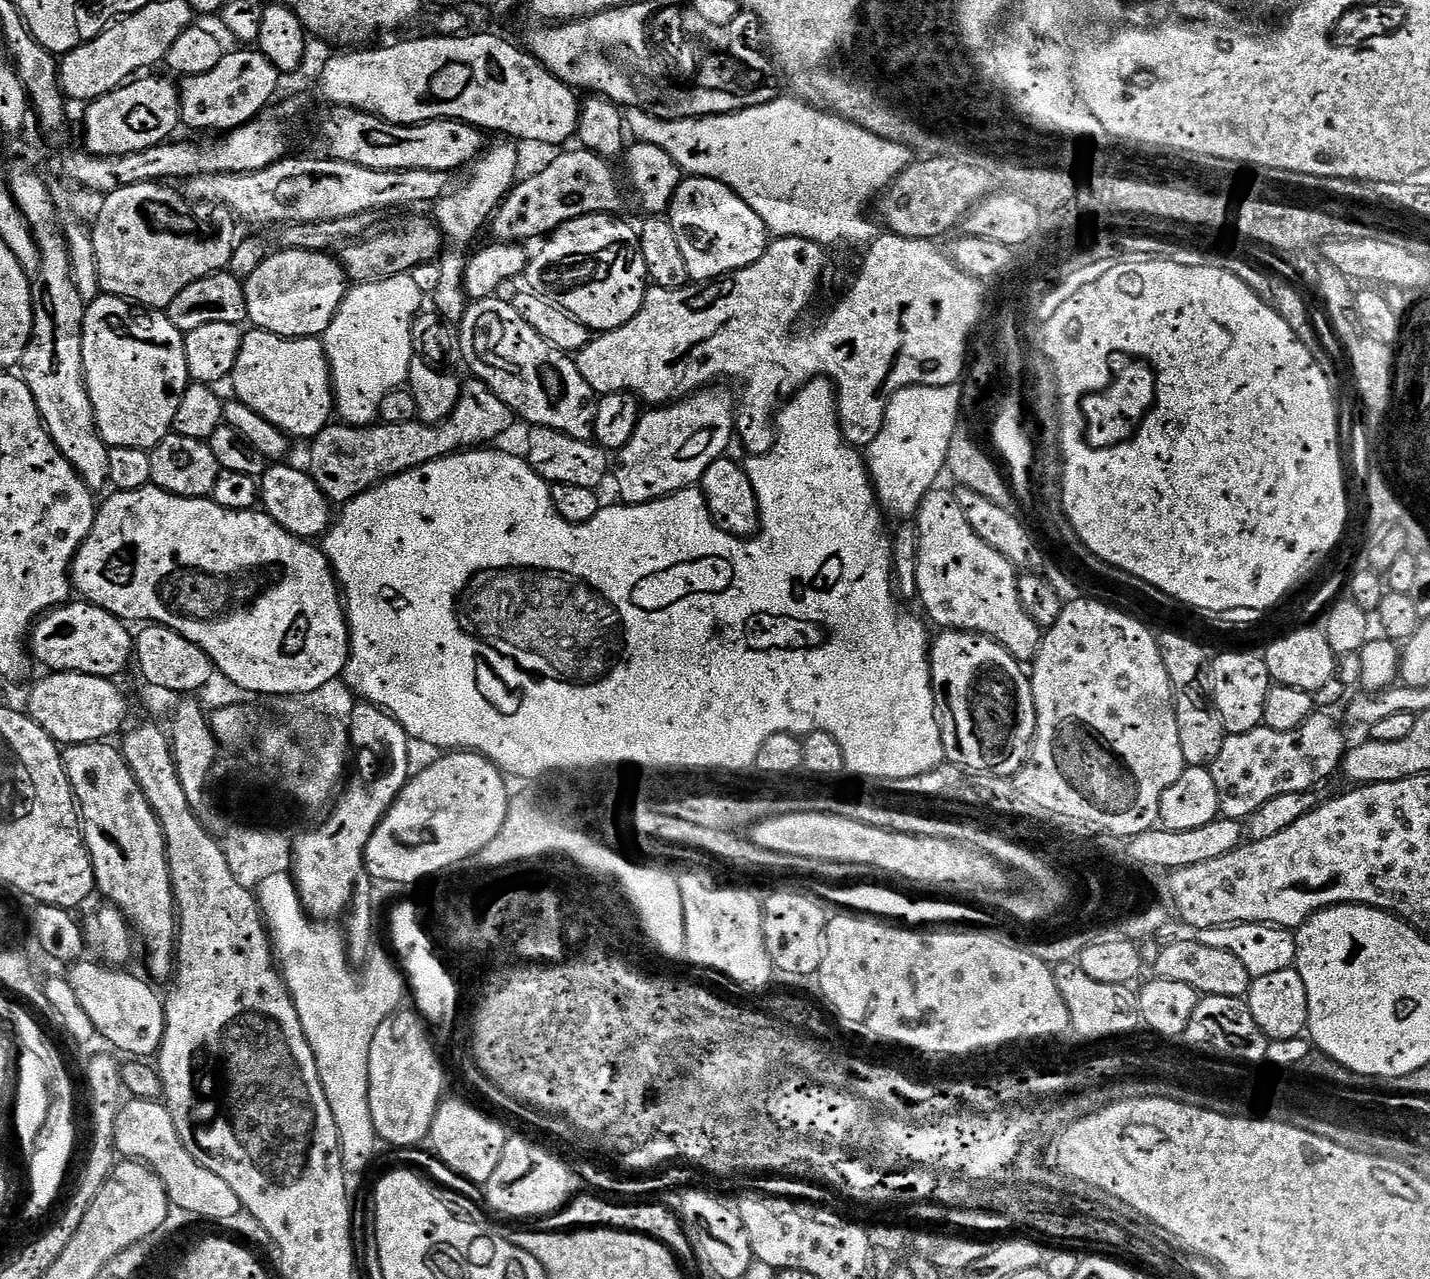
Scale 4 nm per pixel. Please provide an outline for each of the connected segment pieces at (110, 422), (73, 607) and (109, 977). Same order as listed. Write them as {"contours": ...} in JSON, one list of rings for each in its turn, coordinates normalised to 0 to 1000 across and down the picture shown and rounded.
{"contours":[[[[71,230],[64,235],[59,242],[59,257],[57,258],[57,286],[59,287],[59,298],[63,308],[63,314],[66,317],[66,327],[70,337],[70,341],[73,343],[76,350],[85,350],[91,349],[92,350],[100,350],[106,352],[111,349],[115,343],[120,338],[122,324],[124,324],[124,317],[127,315],[127,308],[130,308],[133,295],[130,286],[130,274],[129,273],[129,260],[124,259],[122,252],[114,243],[104,242],[101,239],[96,239],[90,235]]],[[[48,471],[41,475],[37,475],[25,486],[21,494],[22,512],[26,517],[28,515],[36,525],[57,525],[64,529],[84,530],[89,524],[90,519],[91,522],[94,516],[94,497],[92,493],[90,495],[90,489],[73,475],[69,475],[61,471],[55,471]]],[[[57,749],[54,751],[52,753],[50,754],[46,760],[46,765],[49,769],[49,772],[52,774],[52,778],[55,780],[55,784],[57,788],[59,790],[60,794],[63,796],[63,799],[65,800],[65,802],[67,804],[67,809],[69,811],[70,813],[73,812],[74,815],[79,816],[80,819],[82,819],[80,822],[82,823],[87,823],[90,827],[105,827],[102,826],[108,826],[110,823],[112,822],[112,817],[115,815],[115,782],[113,779],[111,779],[110,776],[108,776],[108,773],[106,772],[105,770],[103,769],[101,766],[97,766],[95,763],[92,763],[90,760],[85,760],[88,758],[85,758],[83,756],[81,755],[73,755],[72,753],[66,752],[67,754],[64,754],[62,751],[62,749]]]]}

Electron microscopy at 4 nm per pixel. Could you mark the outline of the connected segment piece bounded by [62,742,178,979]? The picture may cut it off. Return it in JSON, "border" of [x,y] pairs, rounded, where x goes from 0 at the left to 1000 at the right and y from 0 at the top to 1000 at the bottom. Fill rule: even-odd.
{"border":[[[76,580],[48,582],[43,590],[48,611],[57,637],[68,697],[76,708],[83,711],[94,731],[101,734],[106,762],[118,765],[123,754],[124,714],[117,677],[117,657],[86,589],[77,582]]]}

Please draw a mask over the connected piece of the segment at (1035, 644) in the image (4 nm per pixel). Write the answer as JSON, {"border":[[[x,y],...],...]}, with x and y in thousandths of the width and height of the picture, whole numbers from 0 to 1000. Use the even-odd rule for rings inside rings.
{"border":[[[652,383],[643,394],[642,401],[642,434],[641,436],[641,461],[642,469],[646,471],[649,478],[648,484],[655,488],[657,493],[668,493],[670,494],[681,494],[692,497],[697,500],[710,516],[721,518],[724,514],[727,507],[729,493],[717,480],[712,464],[711,442],[707,441],[695,427],[690,427],[684,418],[676,408],[676,402],[670,396],[668,387],[665,384]]]}

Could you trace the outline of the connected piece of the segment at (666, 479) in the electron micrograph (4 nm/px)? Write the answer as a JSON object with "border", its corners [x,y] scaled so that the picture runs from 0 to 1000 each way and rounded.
{"border":[[[487,308],[482,309],[480,311],[471,315],[469,317],[459,317],[455,321],[451,321],[446,330],[446,336],[443,336],[443,342],[441,342],[441,346],[438,346],[438,349],[434,351],[432,359],[434,364],[430,364],[429,375],[431,372],[431,382],[434,384],[433,390],[438,394],[453,394],[456,391],[462,391],[464,388],[471,388],[473,385],[476,385],[478,382],[483,382],[489,379],[490,375],[494,371],[494,367],[500,360],[504,359],[507,356],[506,353],[511,346],[512,341],[513,344],[513,319],[508,316],[506,313],[489,313],[490,310]]]}

